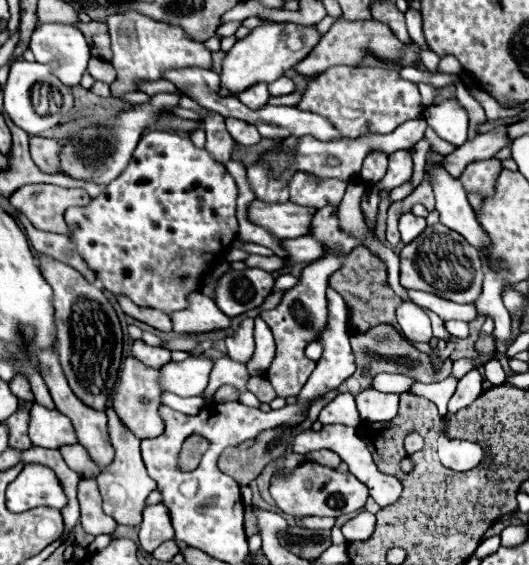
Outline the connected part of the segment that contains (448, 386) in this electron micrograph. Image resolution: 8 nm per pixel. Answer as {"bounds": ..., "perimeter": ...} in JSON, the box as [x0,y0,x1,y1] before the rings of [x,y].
{"bounds":[410,375,458,413],"perimeter":[[[450,375],[450,377],[444,379],[444,381],[428,383],[428,385],[416,381],[416,383],[410,385],[410,391],[412,391],[414,395],[420,395],[420,397],[430,399],[432,403],[436,403],[436,407],[440,409],[440,413],[444,413],[448,401],[450,401],[450,397],[452,397],[452,393],[454,393],[454,389],[456,389],[456,383],[458,383],[458,379],[456,379],[454,375]]]}

